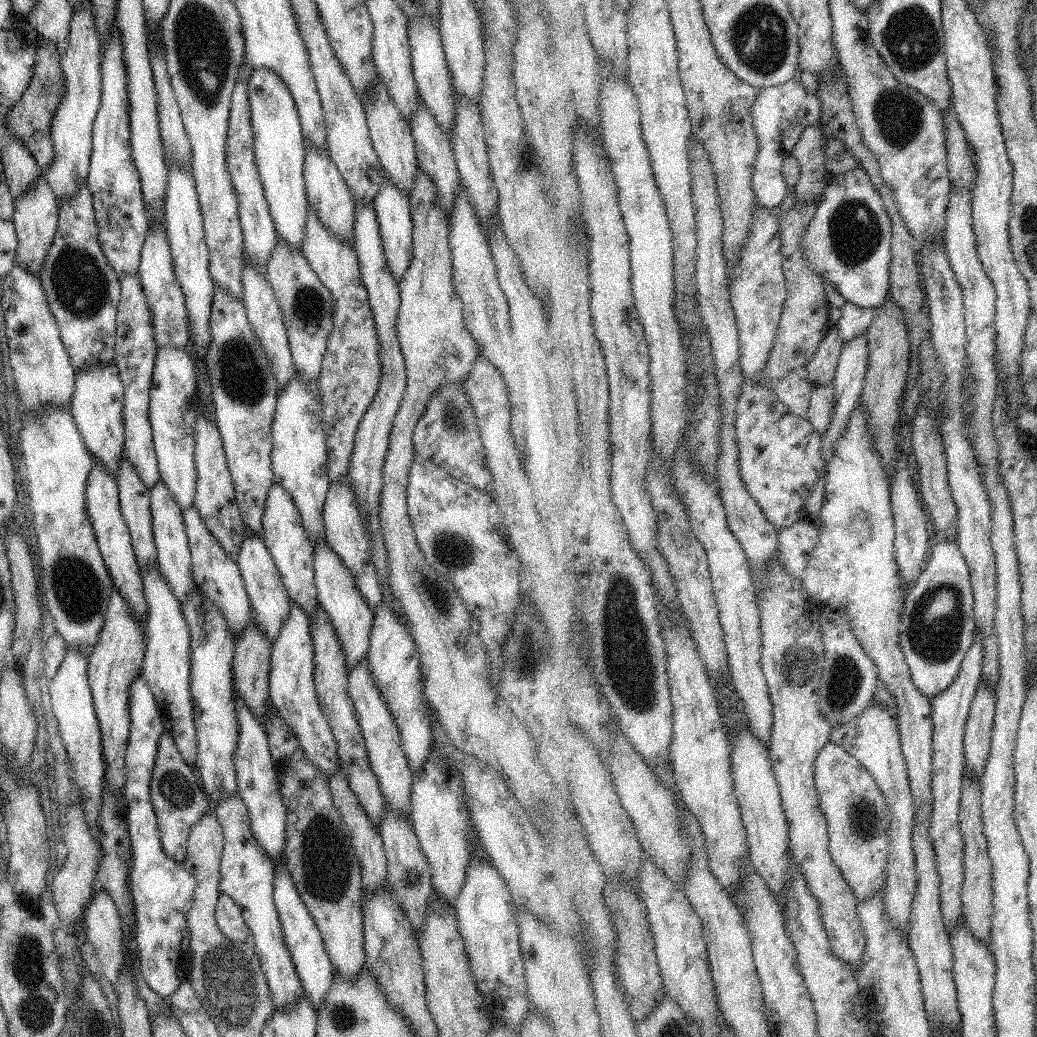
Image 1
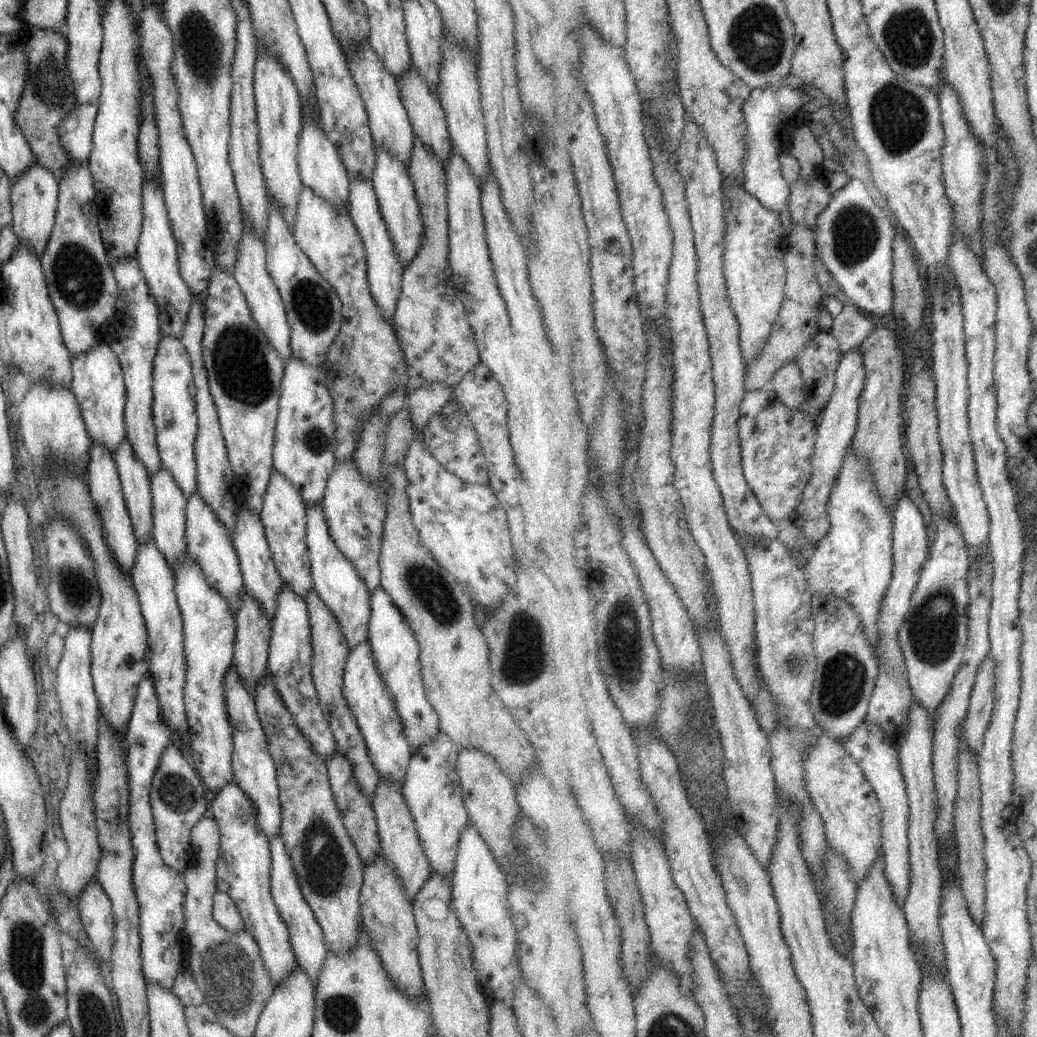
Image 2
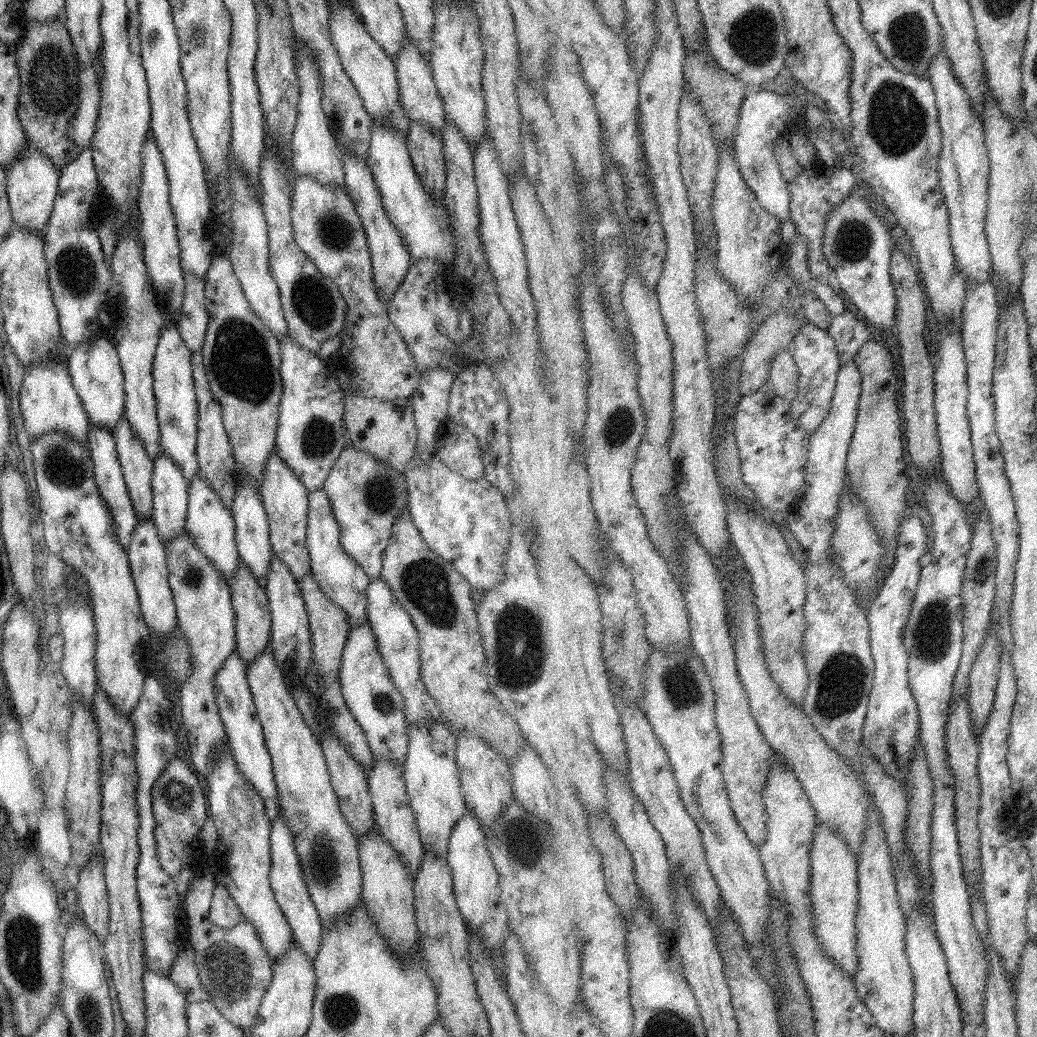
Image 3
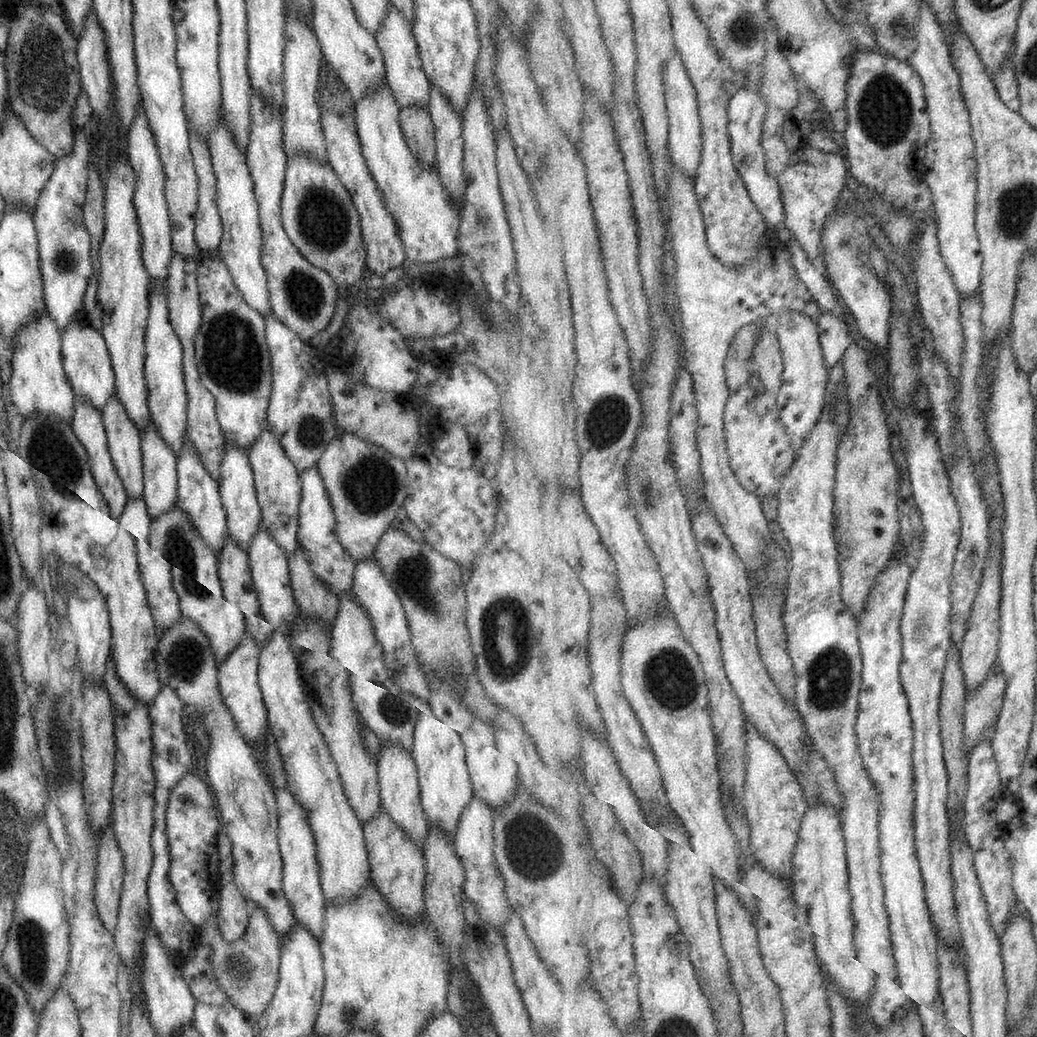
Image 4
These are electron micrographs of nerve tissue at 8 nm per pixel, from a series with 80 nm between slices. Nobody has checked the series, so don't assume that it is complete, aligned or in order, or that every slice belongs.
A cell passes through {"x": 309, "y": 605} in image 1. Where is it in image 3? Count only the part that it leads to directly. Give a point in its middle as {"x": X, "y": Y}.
{"x": 285, "y": 499}

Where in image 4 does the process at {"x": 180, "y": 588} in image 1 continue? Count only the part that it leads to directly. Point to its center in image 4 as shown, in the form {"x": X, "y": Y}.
{"x": 159, "y": 478}

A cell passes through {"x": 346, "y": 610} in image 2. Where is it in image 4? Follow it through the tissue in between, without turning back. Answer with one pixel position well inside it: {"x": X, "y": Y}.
{"x": 331, "y": 563}

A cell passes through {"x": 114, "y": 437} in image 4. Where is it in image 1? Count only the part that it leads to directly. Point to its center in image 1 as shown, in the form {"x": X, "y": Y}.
{"x": 133, "y": 496}

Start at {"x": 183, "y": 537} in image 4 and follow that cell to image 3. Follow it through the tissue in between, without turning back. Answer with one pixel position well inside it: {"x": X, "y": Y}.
{"x": 204, "y": 615}

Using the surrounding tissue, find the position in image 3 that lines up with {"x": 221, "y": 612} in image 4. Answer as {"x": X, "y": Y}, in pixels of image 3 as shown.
{"x": 211, "y": 606}

